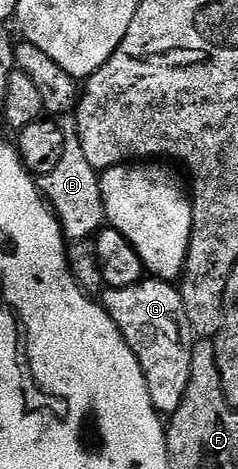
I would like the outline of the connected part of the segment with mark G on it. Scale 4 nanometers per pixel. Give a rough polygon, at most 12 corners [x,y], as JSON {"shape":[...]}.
{"shape":[[146,277],[103,306],[175,414],[195,342],[180,290]]}

